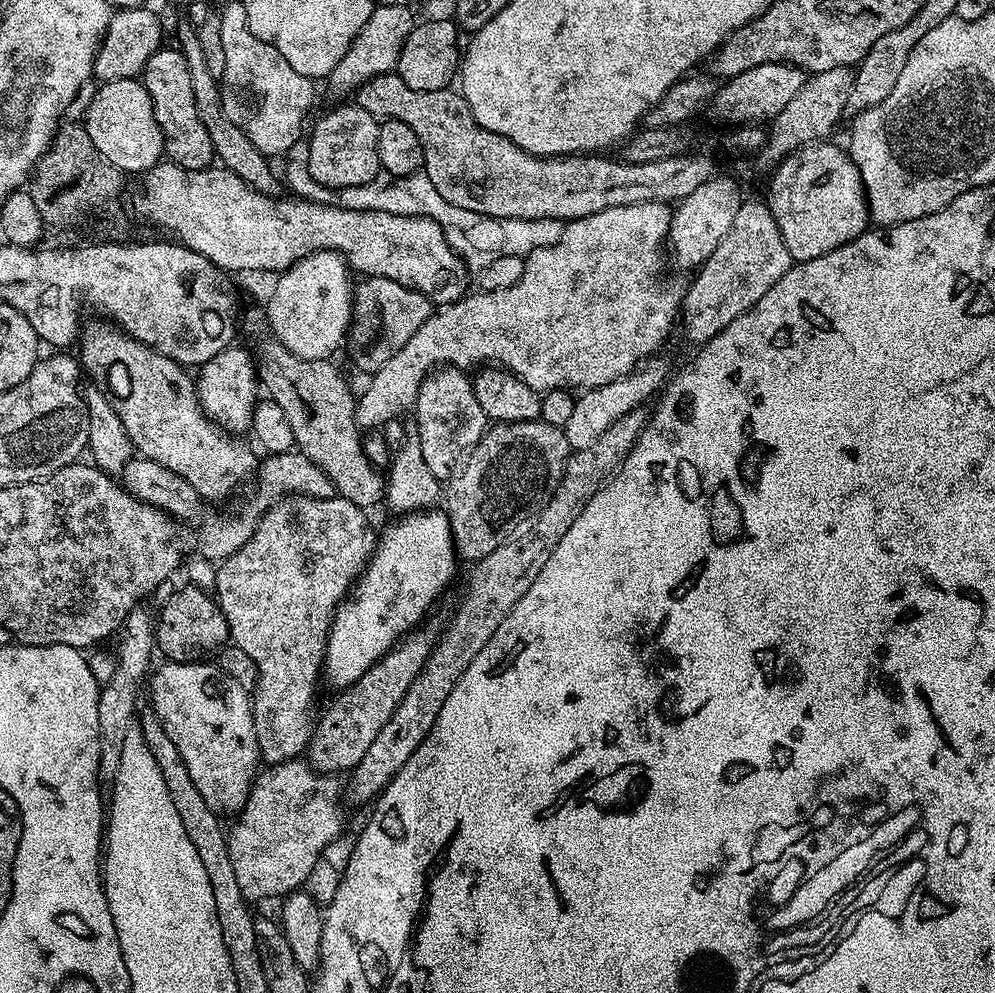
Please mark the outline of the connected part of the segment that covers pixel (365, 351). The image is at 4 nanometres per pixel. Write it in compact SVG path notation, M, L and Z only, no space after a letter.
M364 276L361 281L354 288L352 323L346 337L346 348L352 351L357 370L371 374L386 366L386 362L390 362L390 358L414 338L414 330L432 316L434 305L418 290L402 286L397 280L385 276Z

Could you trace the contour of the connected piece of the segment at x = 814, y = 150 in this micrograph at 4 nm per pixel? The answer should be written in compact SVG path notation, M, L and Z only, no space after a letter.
M817 142L796 149L783 162L777 164L767 177L769 180L766 203L778 222L778 230L782 234L782 242L786 242L786 250L790 250L792 259L796 262L830 254L830 250L849 244L870 228L868 198L858 166L845 149L843 152L838 145L832 143Z

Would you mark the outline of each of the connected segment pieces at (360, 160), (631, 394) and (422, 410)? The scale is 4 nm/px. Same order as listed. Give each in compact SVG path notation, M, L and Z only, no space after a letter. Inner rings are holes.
M344 102L341 108L328 112L312 128L312 141L306 144L308 169L312 177L326 189L339 190L353 188L368 184L381 172L380 159L378 158L378 130L380 129L376 117L366 110L362 110L355 102Z
M653 358L634 372L620 377L614 382L606 382L606 386L587 389L583 394L576 396L576 405L570 413L570 422L563 428L568 439L569 449L575 450L590 446L602 430L610 430L618 418L630 414L630 410L647 405L648 399L655 397L665 387L666 377L669 375L668 364L661 358ZM665 375L665 376L664 376Z
M451 366L435 369L420 384L414 405L415 412L414 422L418 426L422 458L426 458L430 474L434 474L441 482L447 481L457 471L461 461L476 447L490 424L488 415L482 410L482 406L478 406L469 373Z

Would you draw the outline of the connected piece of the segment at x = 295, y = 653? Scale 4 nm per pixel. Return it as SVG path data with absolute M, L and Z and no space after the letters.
M337 494L329 499L286 495L272 504L257 521L256 532L246 546L230 558L219 561L214 599L228 623L231 643L254 658L260 671L252 700L252 717L260 758L265 765L297 759L312 738L312 699L316 696L316 687L322 684L324 651L332 619L342 601L353 591L376 549L377 533L368 529L368 520L364 516L367 516L365 509Z

